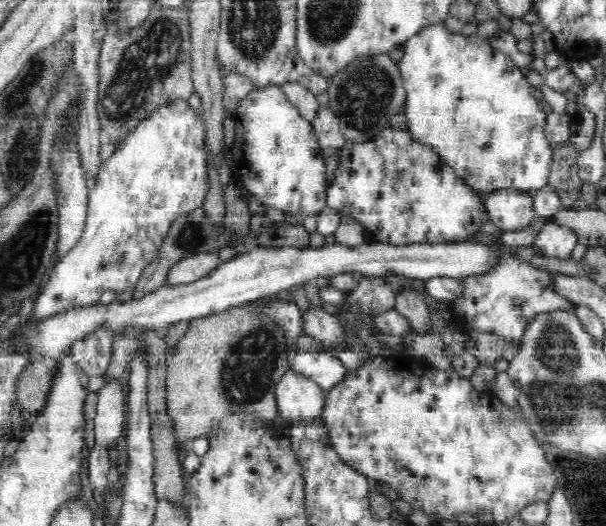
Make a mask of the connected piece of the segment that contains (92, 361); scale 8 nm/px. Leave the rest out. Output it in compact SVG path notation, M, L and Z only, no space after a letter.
M86 336L82 340L72 343L68 353L72 353L82 370L89 374L89 378L104 376L112 356L113 338L98 338Z

